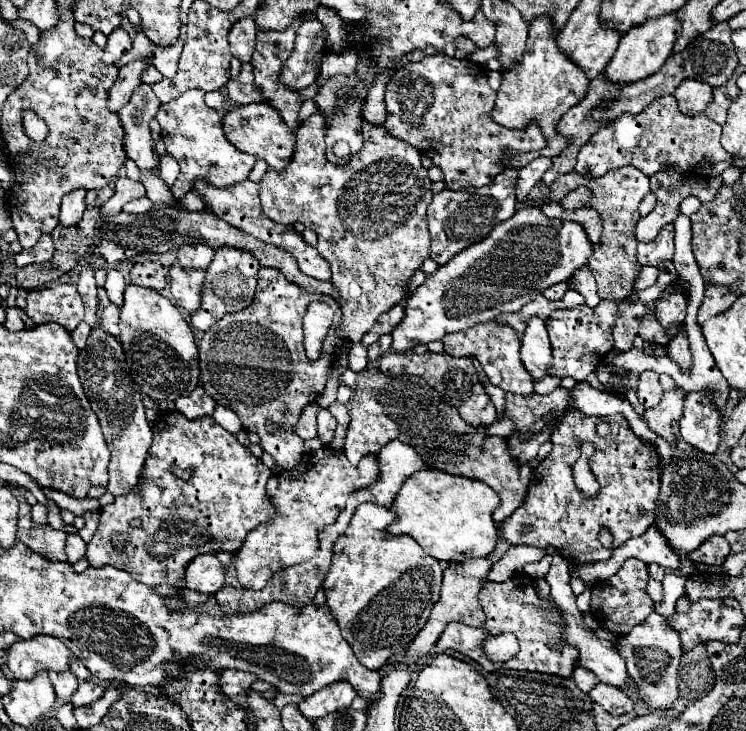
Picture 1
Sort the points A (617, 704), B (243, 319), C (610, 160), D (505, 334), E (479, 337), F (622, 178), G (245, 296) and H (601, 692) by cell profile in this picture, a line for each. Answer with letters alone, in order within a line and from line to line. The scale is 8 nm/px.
A H
B
C
D E
F
G

